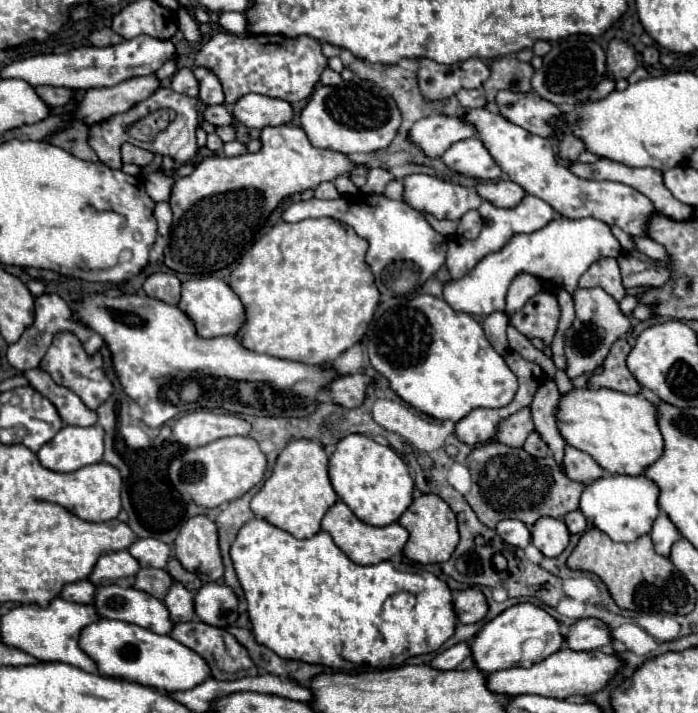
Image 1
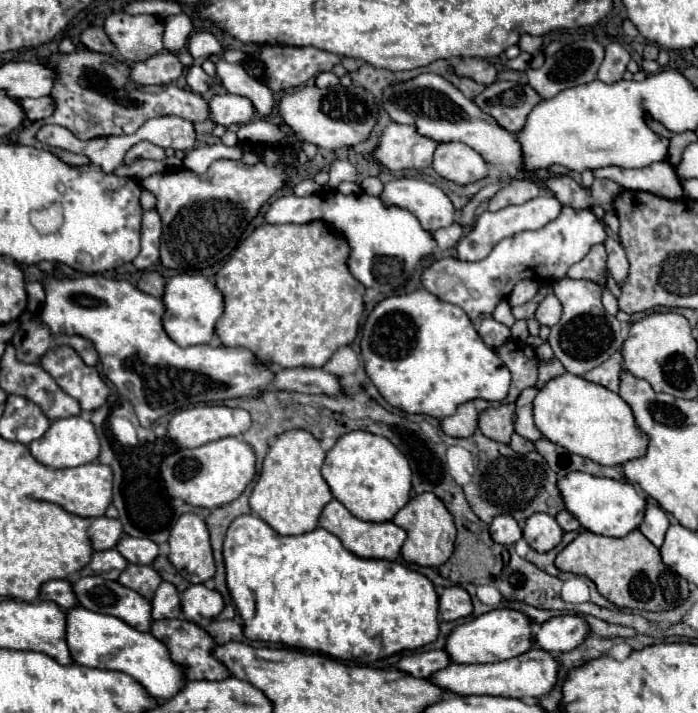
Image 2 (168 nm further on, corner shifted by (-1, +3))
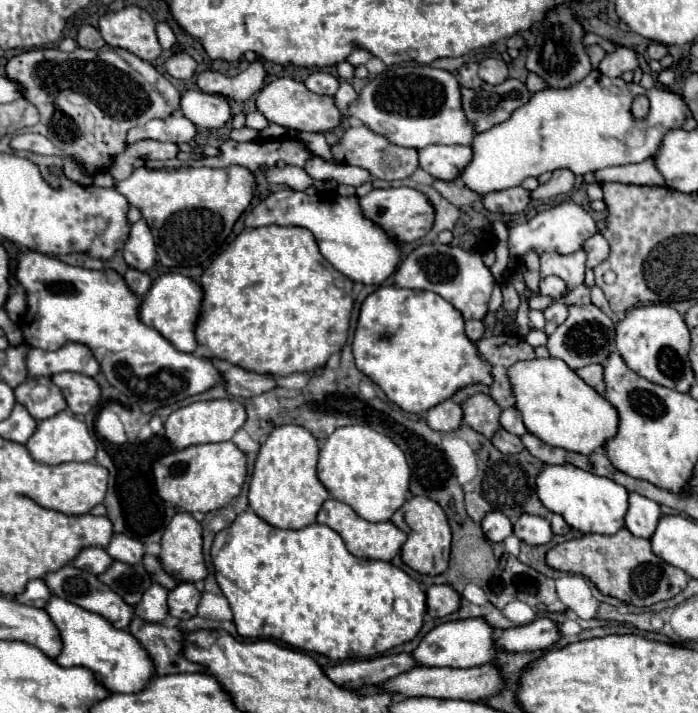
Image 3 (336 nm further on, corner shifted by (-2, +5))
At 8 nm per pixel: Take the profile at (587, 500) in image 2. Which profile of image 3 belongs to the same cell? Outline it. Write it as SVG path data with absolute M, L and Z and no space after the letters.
M570 463L556 467L546 465L544 471L540 473L540 479L536 479L536 491L544 507L548 507L554 513L560 513L566 519L566 523L580 533L614 535L624 527L630 493L626 487L614 483L612 479L580 471Z

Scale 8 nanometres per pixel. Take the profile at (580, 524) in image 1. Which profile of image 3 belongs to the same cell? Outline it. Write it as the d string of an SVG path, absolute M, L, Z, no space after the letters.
M552 515L552 519L550 519L550 523L552 523L552 531L556 533L556 535L566 535L572 527L564 521L564 517L562 515Z

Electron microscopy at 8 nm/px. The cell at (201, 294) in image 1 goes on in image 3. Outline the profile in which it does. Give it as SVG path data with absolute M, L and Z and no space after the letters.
M166 273L152 285L148 295L144 295L138 315L140 315L140 321L144 321L148 327L154 327L156 331L160 331L176 349L192 353L198 347L194 329L200 321L202 301L204 301L204 291L198 281L194 281L182 273Z

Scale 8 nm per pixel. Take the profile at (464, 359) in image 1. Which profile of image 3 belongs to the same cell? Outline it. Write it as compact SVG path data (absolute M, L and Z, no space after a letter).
M390 285L368 295L360 309L352 351L356 367L408 413L424 413L468 385L494 383L492 363L468 339L460 311L432 291Z

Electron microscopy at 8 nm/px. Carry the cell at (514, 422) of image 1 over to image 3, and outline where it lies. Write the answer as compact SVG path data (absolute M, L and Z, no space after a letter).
M476 393L474 397L470 397L468 401L462 403L464 409L464 421L466 425L470 425L474 431L482 433L484 437L492 439L496 435L496 431L502 429L500 425L500 405L482 393Z

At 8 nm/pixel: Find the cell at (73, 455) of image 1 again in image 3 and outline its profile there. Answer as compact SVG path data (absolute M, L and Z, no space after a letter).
M60 411L58 415L40 421L36 433L28 439L26 447L28 445L30 445L30 455L38 463L46 463L46 465L60 465L60 463L68 463L68 461L86 463L86 461L92 461L96 455L96 443L92 439L92 435L88 433L86 423L82 419L78 419L76 415L72 415L70 411Z

